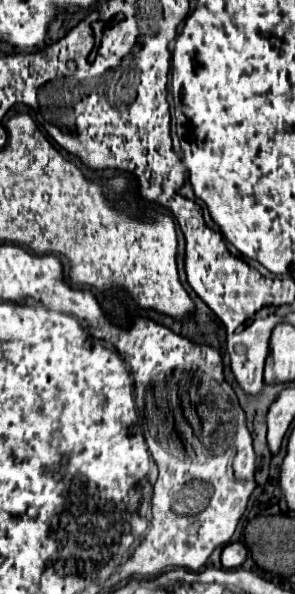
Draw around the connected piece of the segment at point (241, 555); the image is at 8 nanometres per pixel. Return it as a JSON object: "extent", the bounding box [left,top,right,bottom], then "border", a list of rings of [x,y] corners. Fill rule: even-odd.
{"extent":[220,542,246,568],"border":[[[230,542],[230,544],[224,546],[220,558],[222,558],[222,566],[224,568],[236,568],[236,566],[240,566],[244,562],[246,548],[240,542]]]}

